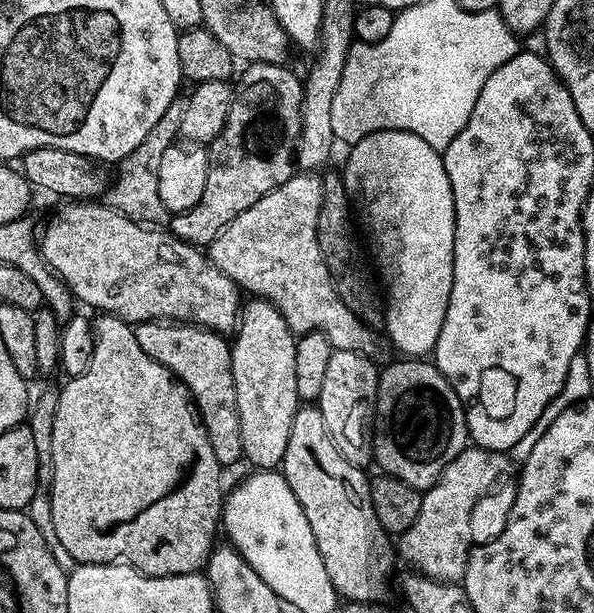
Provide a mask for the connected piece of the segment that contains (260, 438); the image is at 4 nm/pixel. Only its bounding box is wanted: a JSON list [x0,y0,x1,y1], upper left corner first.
[231,299,302,470]

